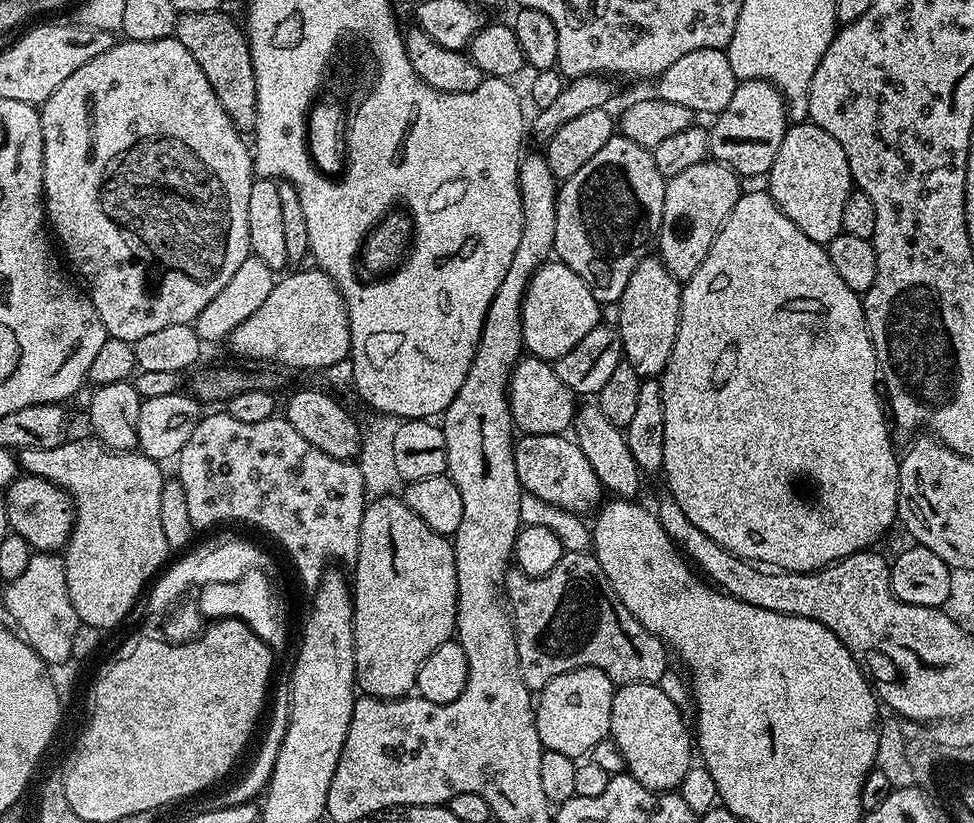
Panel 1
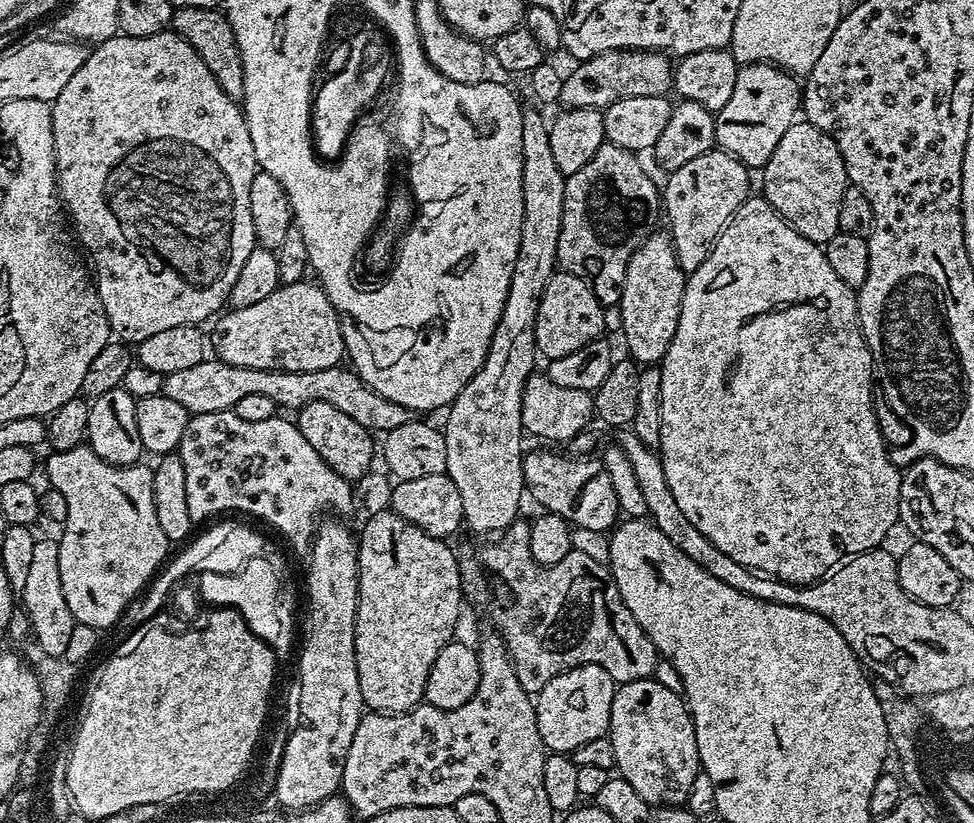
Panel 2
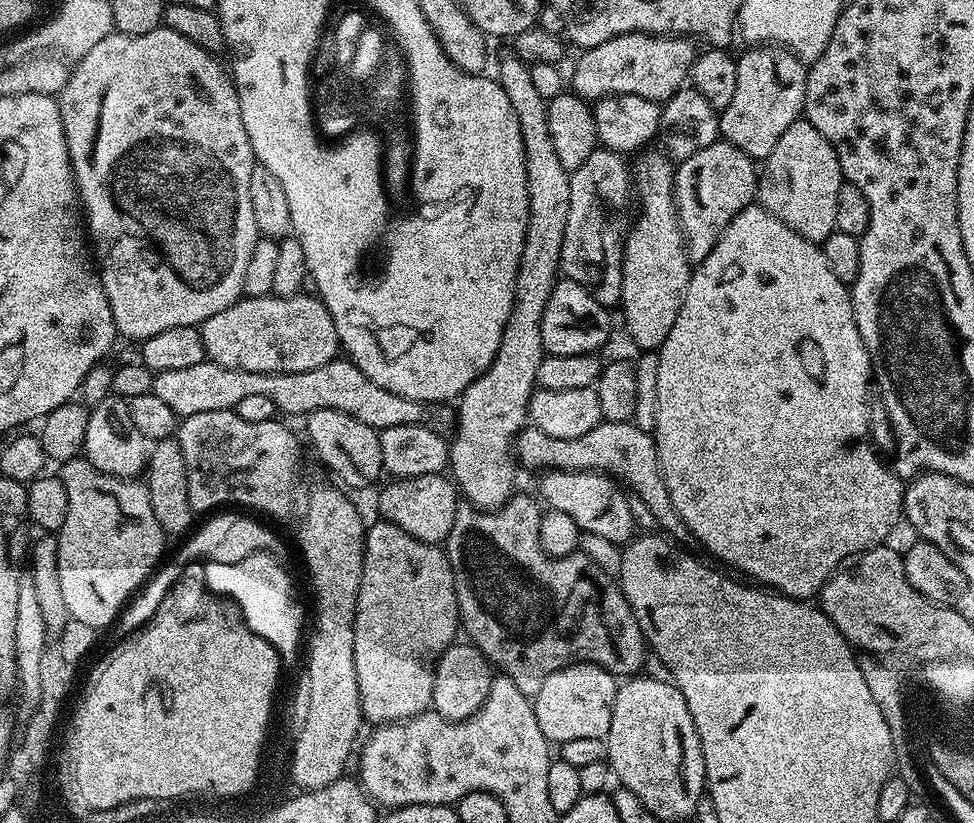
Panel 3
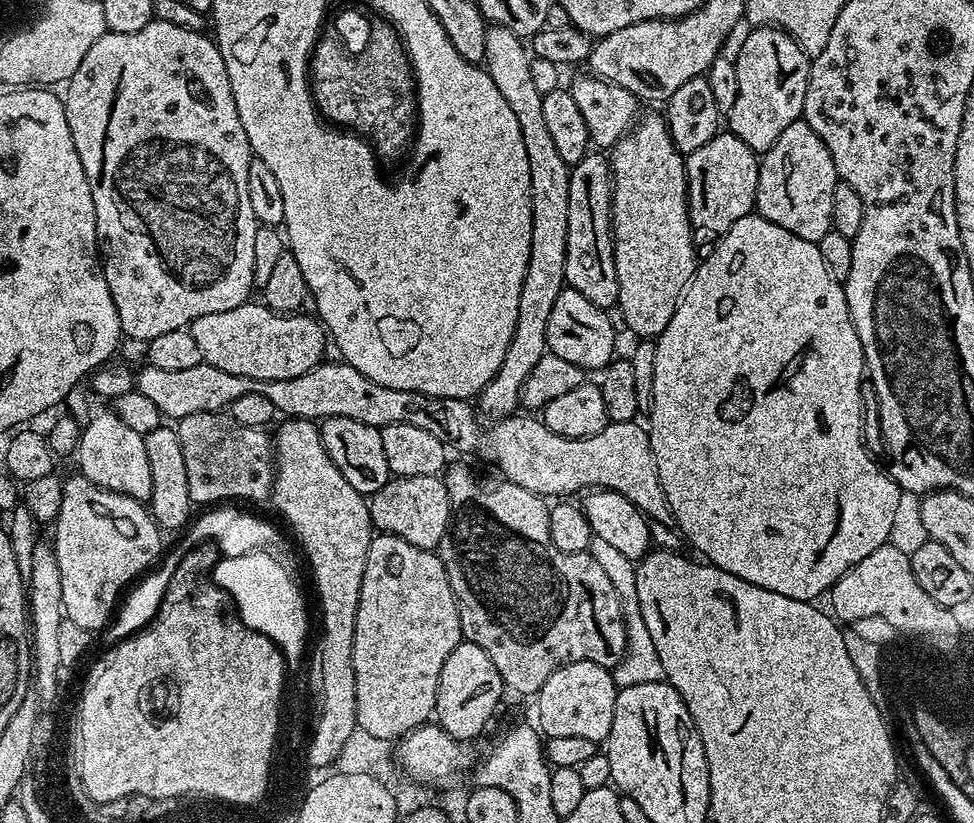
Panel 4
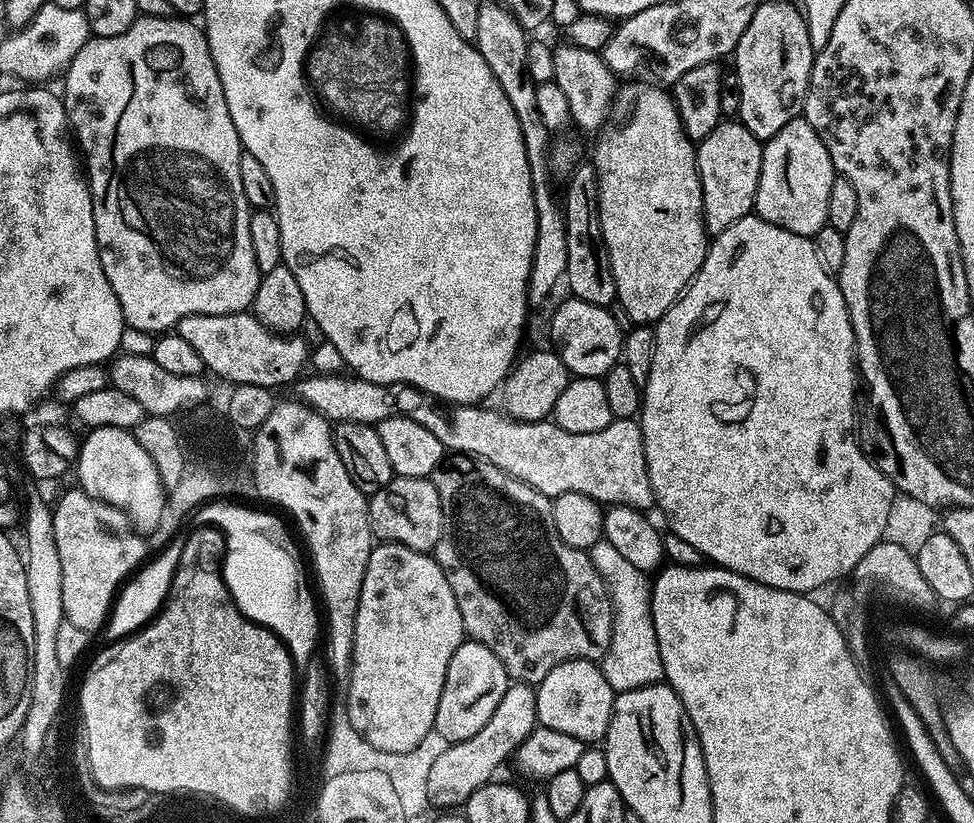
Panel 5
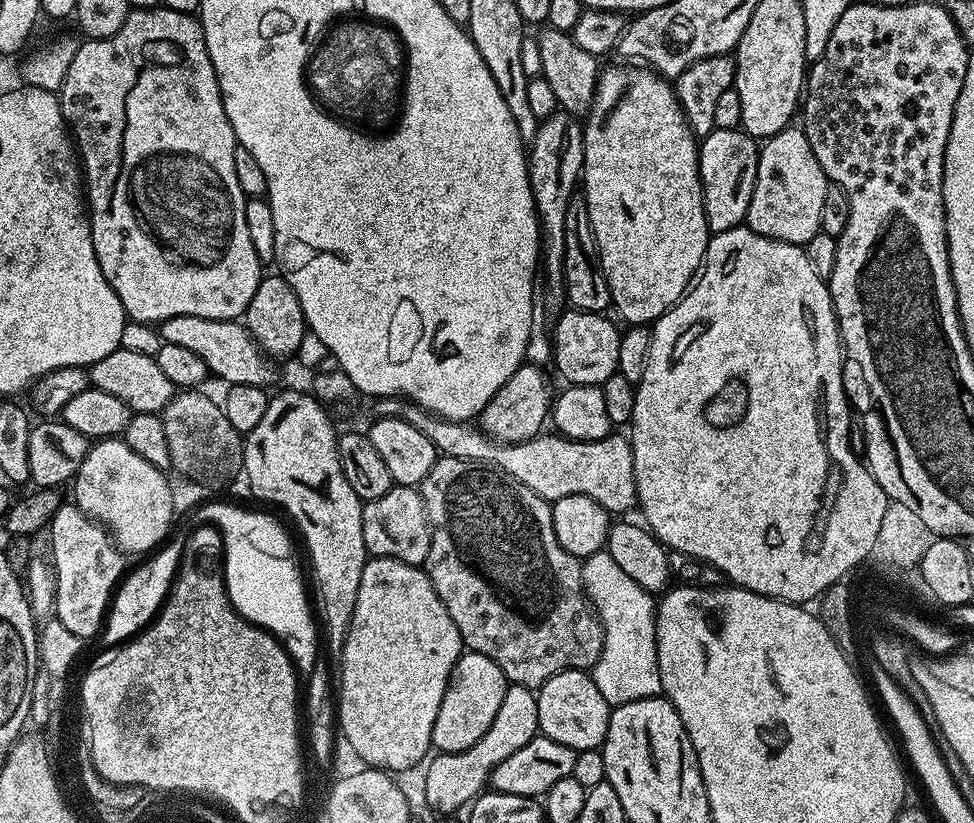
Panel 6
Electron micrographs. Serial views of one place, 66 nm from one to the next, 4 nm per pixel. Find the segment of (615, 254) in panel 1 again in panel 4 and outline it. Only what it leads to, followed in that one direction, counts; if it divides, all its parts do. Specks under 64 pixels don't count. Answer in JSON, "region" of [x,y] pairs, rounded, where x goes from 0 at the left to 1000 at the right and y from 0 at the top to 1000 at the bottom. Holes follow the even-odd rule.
{"region":[[[605,183],[593,198],[586,200],[585,279],[581,284],[582,349],[593,352],[598,362],[606,362],[610,372],[621,377],[633,373],[634,338],[628,307],[628,205],[623,188]]]}

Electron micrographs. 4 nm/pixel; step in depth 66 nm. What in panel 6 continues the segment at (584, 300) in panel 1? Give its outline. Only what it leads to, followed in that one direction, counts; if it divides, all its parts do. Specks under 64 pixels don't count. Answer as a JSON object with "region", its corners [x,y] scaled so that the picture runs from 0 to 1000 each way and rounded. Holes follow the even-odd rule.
{"region":[[[580,377],[575,380],[573,388],[570,390],[571,400],[567,403],[567,428],[571,431],[571,447],[576,452],[577,456],[583,461],[582,465],[584,468],[589,467],[610,467],[613,469],[619,469],[626,458],[633,456],[634,452],[634,420],[637,419],[637,406],[638,400],[636,397],[631,399],[626,390],[623,389],[623,383],[617,382],[615,379],[598,379],[594,377]]]}

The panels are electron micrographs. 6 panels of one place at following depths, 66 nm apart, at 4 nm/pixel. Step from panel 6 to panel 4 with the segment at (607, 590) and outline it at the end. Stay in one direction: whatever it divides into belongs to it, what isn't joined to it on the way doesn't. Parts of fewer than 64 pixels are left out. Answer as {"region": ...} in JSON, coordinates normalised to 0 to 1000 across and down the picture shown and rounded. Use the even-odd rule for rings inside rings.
{"region":[[[609,655],[606,667],[610,683],[622,693],[622,702],[630,707],[630,717],[637,723],[637,735],[641,742],[641,755],[643,756],[643,790],[641,798],[632,806],[632,810],[627,813],[628,823],[633,837],[646,836],[647,834],[659,834],[663,829],[679,829],[682,826],[680,804],[676,800],[676,790],[671,790],[671,775],[667,775],[667,765],[663,765],[663,756],[659,756],[659,741],[655,736],[653,725],[653,685],[643,678],[630,663],[617,656]]]}

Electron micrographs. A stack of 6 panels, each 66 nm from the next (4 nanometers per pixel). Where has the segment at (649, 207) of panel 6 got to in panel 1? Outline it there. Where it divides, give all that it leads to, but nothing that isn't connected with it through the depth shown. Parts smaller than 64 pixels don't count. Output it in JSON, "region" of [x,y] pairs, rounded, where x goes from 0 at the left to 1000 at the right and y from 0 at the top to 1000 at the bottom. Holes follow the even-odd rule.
{"region":[[[676,313],[657,316],[651,333],[647,333],[647,343],[643,343],[643,352],[639,352],[634,402],[641,422],[640,436],[651,445],[658,459],[677,458],[686,442],[698,395],[699,354],[699,341],[692,339]]]}

